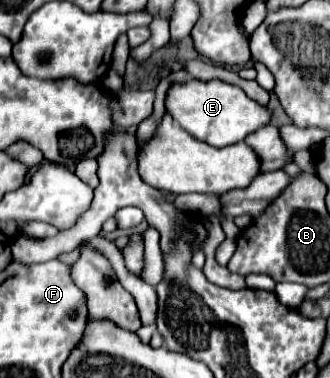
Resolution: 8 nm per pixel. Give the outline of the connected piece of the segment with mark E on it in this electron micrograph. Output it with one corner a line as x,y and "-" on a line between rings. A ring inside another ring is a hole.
188,78
184,82
172,82
164,102
174,122
178,122
186,132
190,132
190,136
218,148
242,142
250,132
266,126
270,120
270,110
266,106
260,106
252,98
248,98
240,86
218,78

